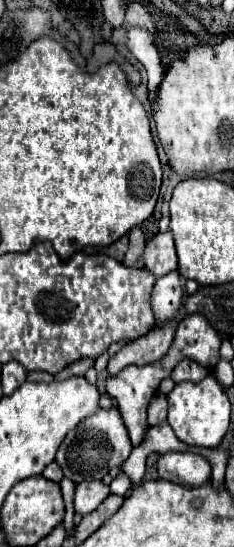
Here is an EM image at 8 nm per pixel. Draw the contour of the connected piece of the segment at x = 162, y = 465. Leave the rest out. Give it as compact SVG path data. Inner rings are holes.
M165 452L157 458L157 472L165 480L183 486L201 486L211 476L211 466L193 452Z

